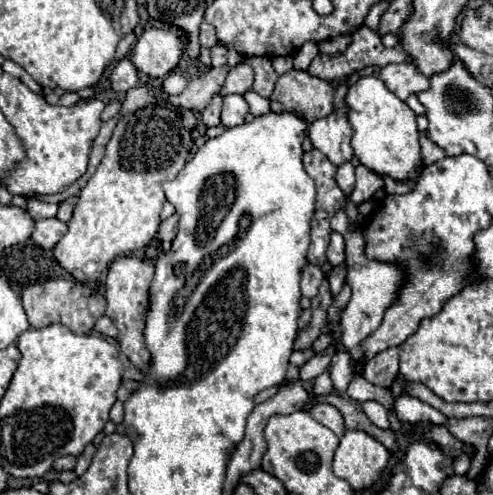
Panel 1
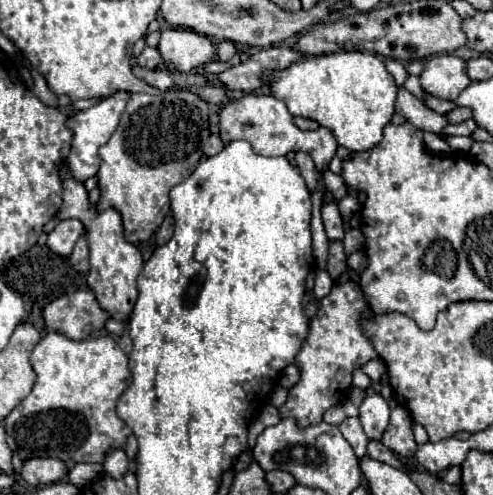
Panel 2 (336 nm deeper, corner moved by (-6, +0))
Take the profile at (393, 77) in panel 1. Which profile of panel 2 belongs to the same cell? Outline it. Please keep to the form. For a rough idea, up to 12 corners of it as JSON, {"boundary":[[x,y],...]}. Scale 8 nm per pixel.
{"boundary":[[456,55],[426,59],[420,85],[454,101],[470,85]]}

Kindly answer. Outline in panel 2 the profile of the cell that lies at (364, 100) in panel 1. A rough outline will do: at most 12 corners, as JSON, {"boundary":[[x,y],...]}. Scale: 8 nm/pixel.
{"boundary":[[368,51],[260,79],[350,151],[382,139],[398,93]]}

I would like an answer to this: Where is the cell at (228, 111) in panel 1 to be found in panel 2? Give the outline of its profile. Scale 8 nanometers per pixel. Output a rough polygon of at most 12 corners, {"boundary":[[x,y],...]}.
{"boundary":[[252,93],[220,109],[224,145],[244,139],[258,155],[304,151],[318,171],[338,143],[302,131],[286,103]]}

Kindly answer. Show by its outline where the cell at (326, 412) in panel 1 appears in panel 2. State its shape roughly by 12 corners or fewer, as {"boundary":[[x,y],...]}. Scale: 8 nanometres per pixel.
{"boundary":[[358,417],[340,425],[344,439],[356,457],[366,455],[368,437]]}

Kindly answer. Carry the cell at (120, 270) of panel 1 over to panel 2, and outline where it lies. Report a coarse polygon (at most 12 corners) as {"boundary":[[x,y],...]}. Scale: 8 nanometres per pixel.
{"boundary":[[58,163],[58,217],[80,219],[90,247],[88,287],[126,321],[142,255],[118,209],[98,211],[84,183]]}

